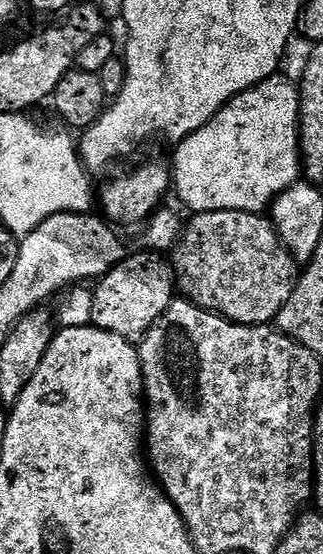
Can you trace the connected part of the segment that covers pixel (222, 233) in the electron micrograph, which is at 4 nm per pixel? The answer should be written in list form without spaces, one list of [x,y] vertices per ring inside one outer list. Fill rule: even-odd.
[[[216,210],[192,217],[171,251],[176,289],[196,306],[232,322],[244,326],[272,323],[299,277],[299,263],[290,256],[272,221],[251,210]]]

